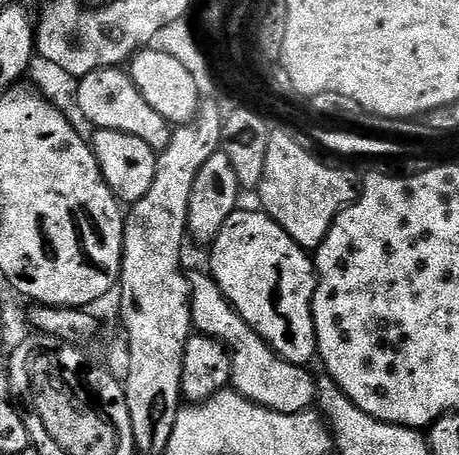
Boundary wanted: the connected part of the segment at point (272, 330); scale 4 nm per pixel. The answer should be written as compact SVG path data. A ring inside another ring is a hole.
M237 210L233 214L229 214L229 218L225 218L225 226L218 232L218 234L215 235L214 241L209 248L209 251L211 251L211 268L209 267L209 274L217 282L217 286L221 290L221 294L225 294L225 298L228 300L228 302L230 302L232 306L235 307L240 318L243 319L243 321L247 323L249 327L251 327L253 331L257 333L257 335L259 335L260 338L264 340L264 342L268 344L268 346L273 349L278 356L285 358L287 361L289 361L290 364L301 364L304 366L310 365L310 360L312 359L314 361L317 356L317 345L315 342L315 323L313 322L313 310L311 309L311 300L315 296L315 261L309 255L308 249L302 248L302 246L297 242L293 242L293 238L289 238L289 234L285 234L285 230L281 230L281 226L277 221L273 219L272 216L268 216L267 213L262 210L256 210L256 212L243 211L244 210Z

